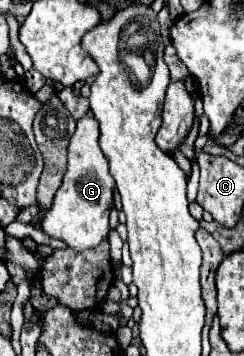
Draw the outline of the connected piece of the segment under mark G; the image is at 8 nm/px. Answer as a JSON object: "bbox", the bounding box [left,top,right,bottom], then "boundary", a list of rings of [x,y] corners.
{"bbox":[41,117,115,251],"boundary":[[[93,117],[77,121],[77,129],[67,145],[67,171],[63,175],[63,183],[41,223],[43,233],[63,239],[75,251],[93,249],[109,237],[109,213],[113,207],[115,181],[109,173],[107,157],[97,147],[97,129],[97,119]]]}

